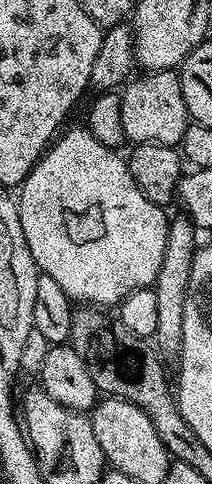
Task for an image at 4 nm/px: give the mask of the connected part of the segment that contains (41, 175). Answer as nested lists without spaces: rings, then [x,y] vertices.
[[[87,128],[67,130],[46,149],[40,160],[34,164],[32,172],[25,177],[25,181],[19,187],[17,211],[19,220],[23,224],[23,236],[27,240],[27,248],[31,248],[31,256],[35,260],[38,271],[51,276],[51,280],[57,281],[59,288],[63,288],[63,292],[67,292],[70,300],[77,304],[92,304],[97,308],[113,308],[131,292],[144,290],[154,285],[156,277],[159,276],[160,264],[163,263],[164,249],[167,248],[170,219],[165,218],[166,211],[162,207],[156,206],[154,202],[147,200],[147,196],[143,196],[143,192],[137,187],[131,176],[128,161],[122,155],[120,158],[117,155],[120,153],[116,149],[99,144],[99,140],[95,140],[93,133]]]

